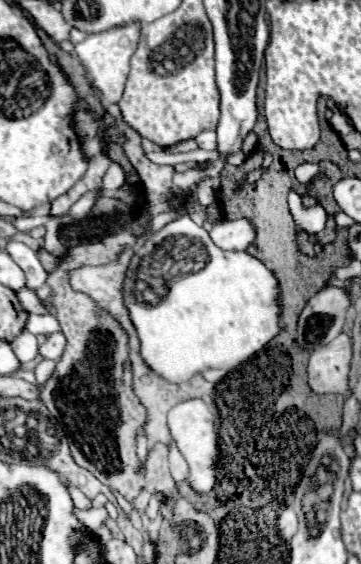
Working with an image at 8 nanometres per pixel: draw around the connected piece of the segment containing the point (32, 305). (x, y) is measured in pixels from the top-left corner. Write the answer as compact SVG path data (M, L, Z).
M22 288L16 296L18 296L18 300L20 300L20 304L26 312L34 312L34 314L46 314L48 312L48 308L40 302L36 292L32 292L28 288Z

